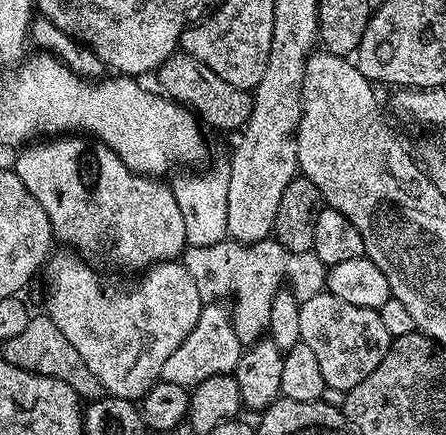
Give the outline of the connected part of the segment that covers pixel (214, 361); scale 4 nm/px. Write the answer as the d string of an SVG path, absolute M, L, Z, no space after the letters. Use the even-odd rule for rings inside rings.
M211 301L204 306L201 317L197 317L197 325L189 329L189 337L185 337L185 341L181 341L181 345L177 345L176 351L170 355L169 361L165 361L165 369L161 369L159 374L162 382L190 389L205 381L205 377L234 372L241 354L241 344L233 329L231 311L223 306L219 301Z

